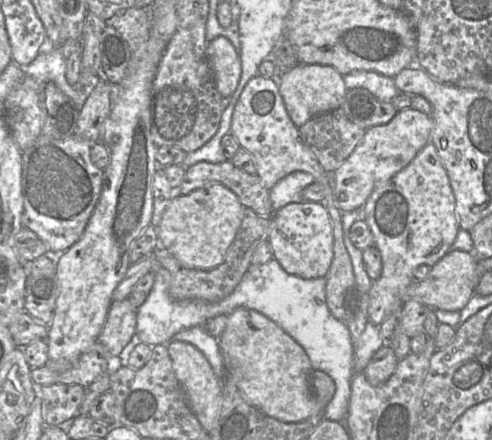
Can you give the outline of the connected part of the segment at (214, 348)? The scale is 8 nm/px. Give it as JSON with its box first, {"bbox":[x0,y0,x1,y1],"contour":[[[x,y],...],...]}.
{"bbox":[172,326,227,378],"contour":[[[203,326],[182,330],[175,334],[172,340],[193,344],[205,355],[218,377],[223,378],[225,375],[227,376],[218,338],[210,335]]]}

